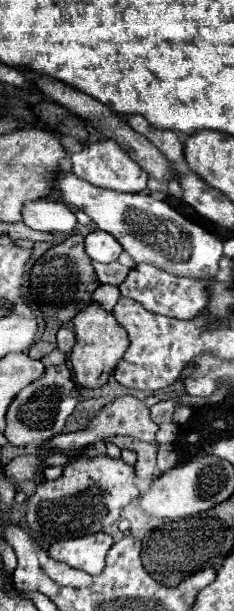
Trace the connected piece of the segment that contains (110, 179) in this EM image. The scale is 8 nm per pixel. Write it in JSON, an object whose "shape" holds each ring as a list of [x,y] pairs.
{"shape":[[[114,139],[90,143],[80,153],[74,153],[72,171],[80,179],[84,179],[92,185],[114,189],[114,191],[128,191],[128,193],[142,193],[146,189],[146,181],[148,181],[148,173],[140,165],[136,165],[134,159]]]}

